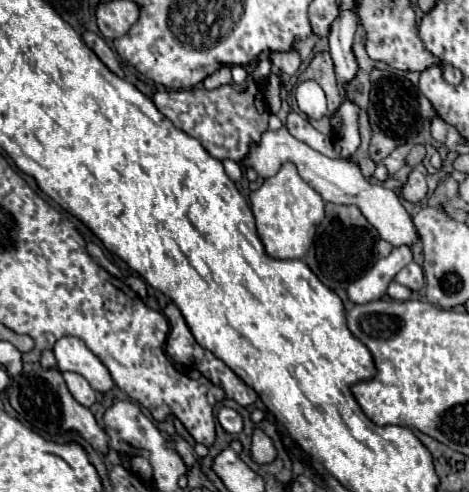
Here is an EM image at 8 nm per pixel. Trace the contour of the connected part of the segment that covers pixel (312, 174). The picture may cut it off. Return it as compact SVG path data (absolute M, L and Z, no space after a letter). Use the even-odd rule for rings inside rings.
M281 127L279 131L263 133L263 141L259 145L255 145L255 149L251 149L251 157L247 157L247 161L243 161L243 165L253 167L261 177L271 177L287 161L297 165L299 175L323 197L323 201L337 203L337 205L353 205L355 203L361 209L361 213L365 215L365 219L379 231L381 239L385 239L393 247L401 247L401 245L413 247L419 241L419 233L413 225L411 215L405 211L399 197L391 189L383 187L383 185L369 183L361 175L361 171L357 169L355 163L321 155L319 151L311 149L307 143L295 139L285 127Z

